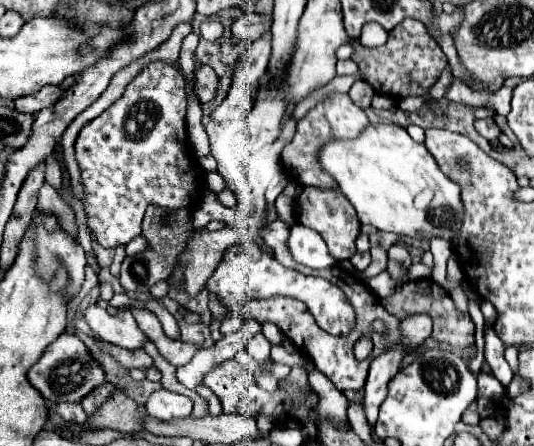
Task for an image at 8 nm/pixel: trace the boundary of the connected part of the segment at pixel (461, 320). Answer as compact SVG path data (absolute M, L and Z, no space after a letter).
M419 279L419 281L411 281L407 285L401 285L391 297L385 297L381 299L381 305L391 313L395 315L397 319L403 319L405 315L411 315L411 313L427 313L431 315L433 319L433 333L431 337L437 339L437 341L445 341L453 347L469 347L475 343L475 325L471 321L469 315L459 315L455 311L455 305L451 301L451 297L441 289L437 287L431 279Z

